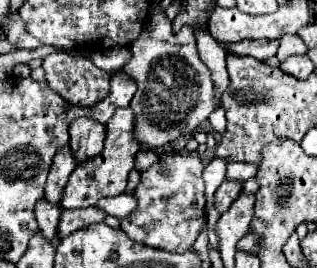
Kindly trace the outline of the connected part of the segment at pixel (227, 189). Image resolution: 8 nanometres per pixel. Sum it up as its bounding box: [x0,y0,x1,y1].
[216,179,242,213]

